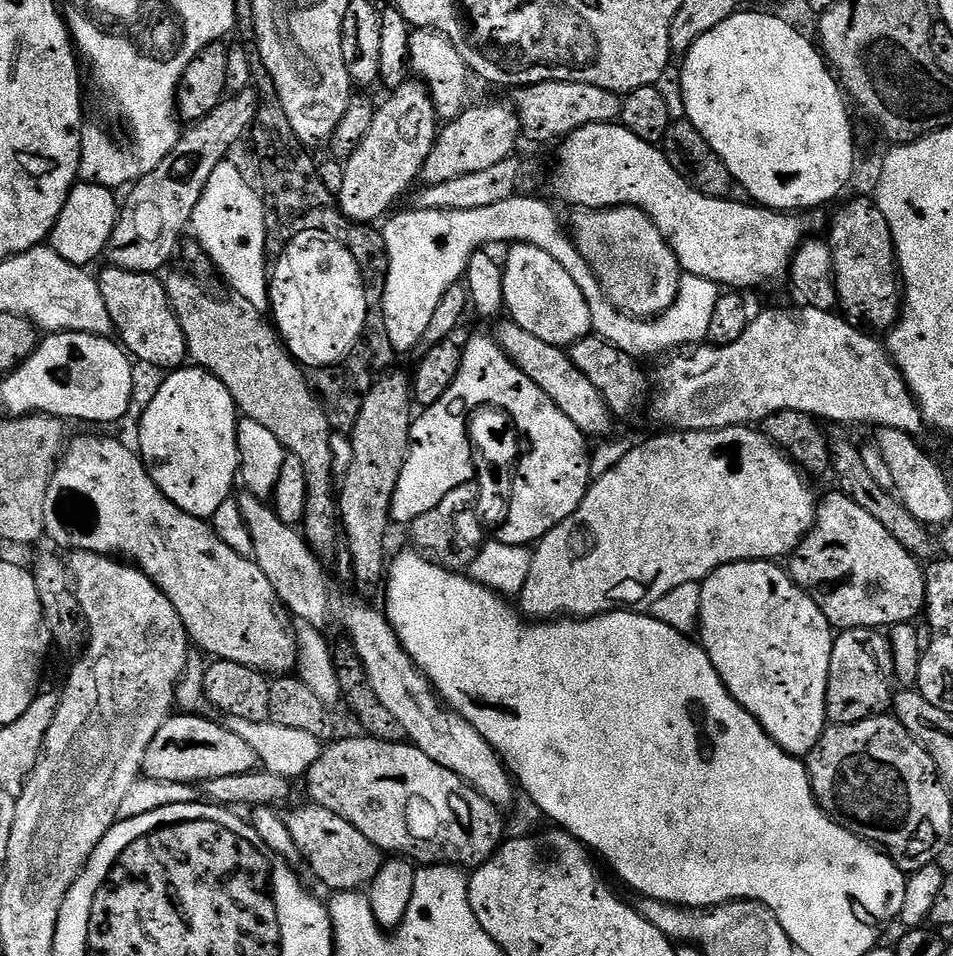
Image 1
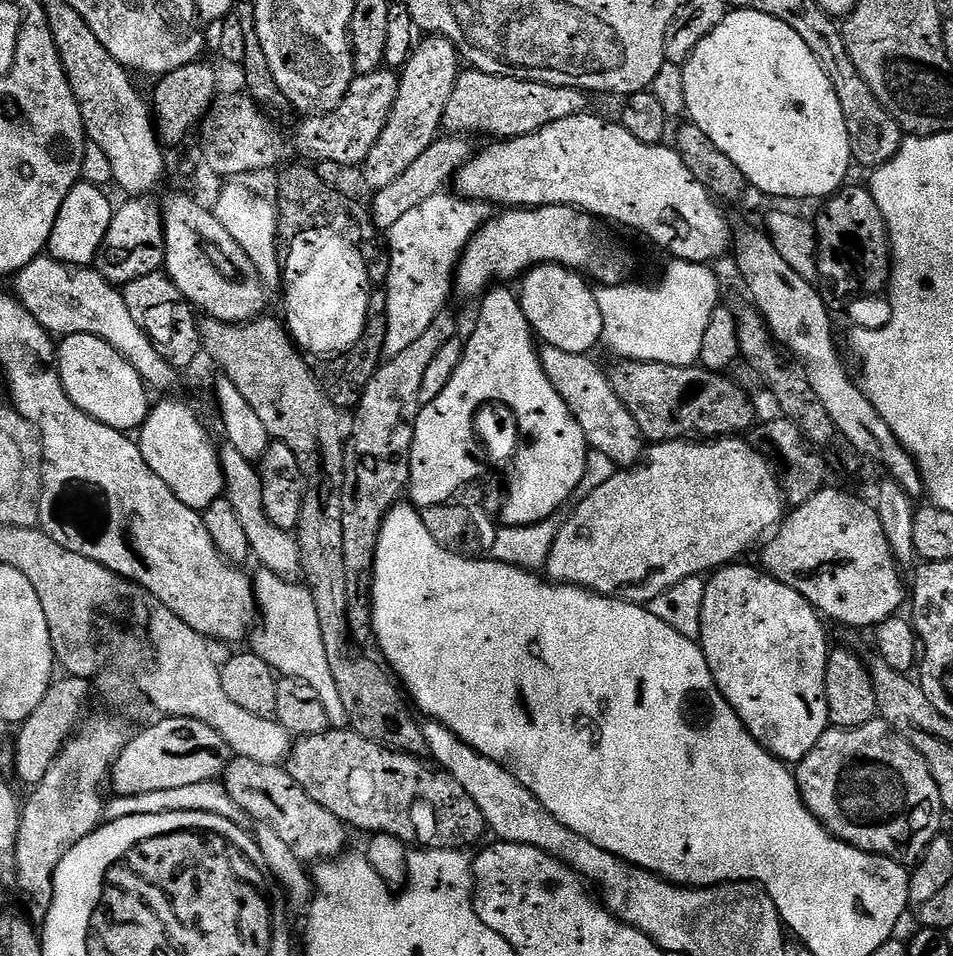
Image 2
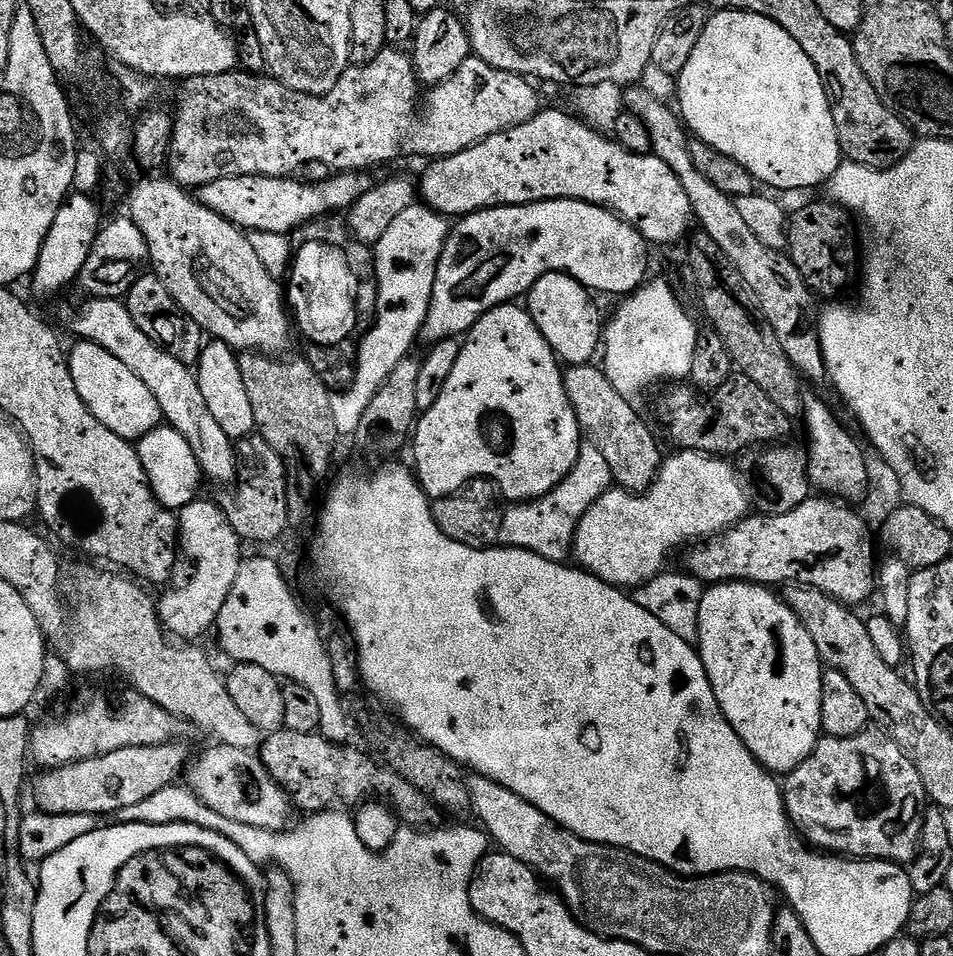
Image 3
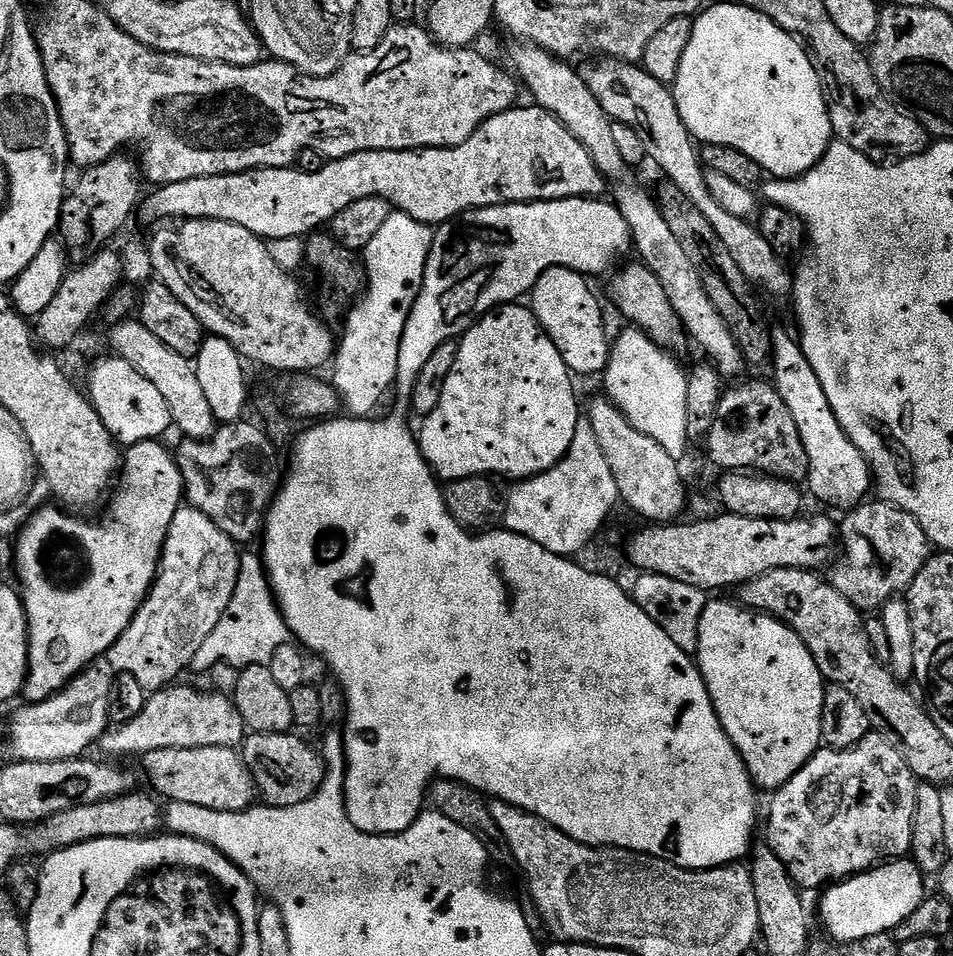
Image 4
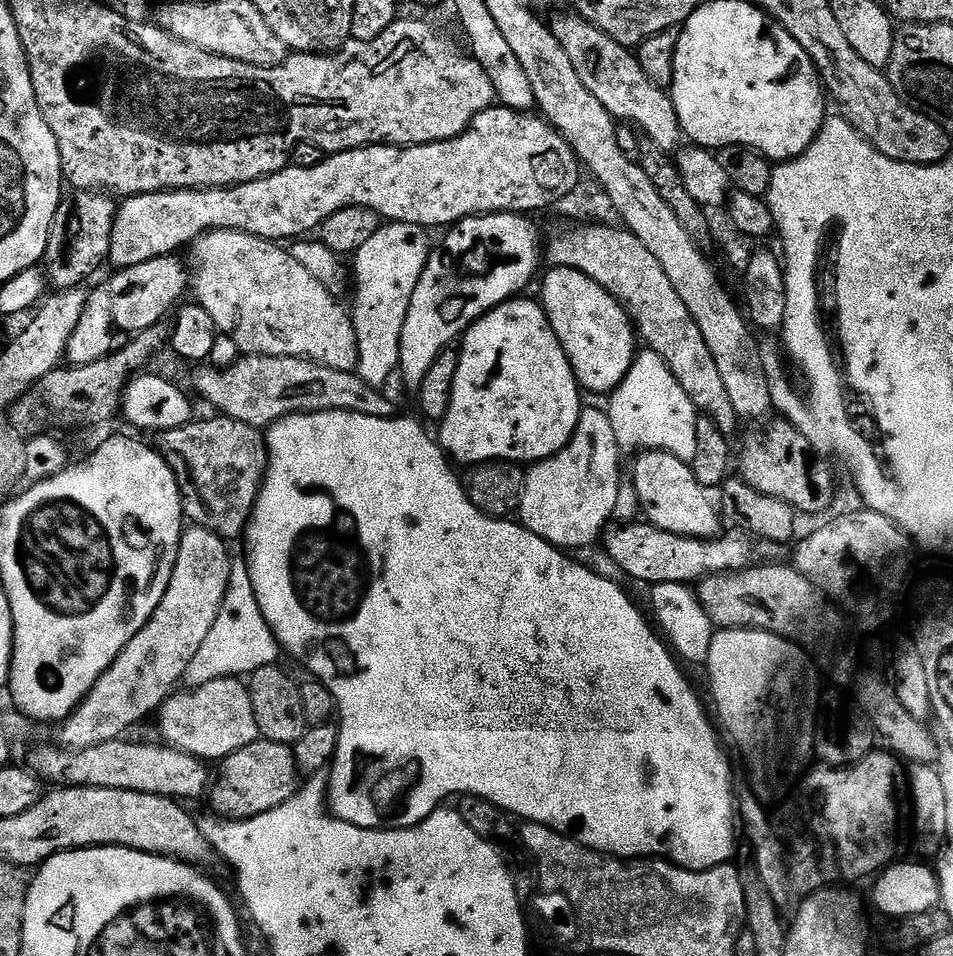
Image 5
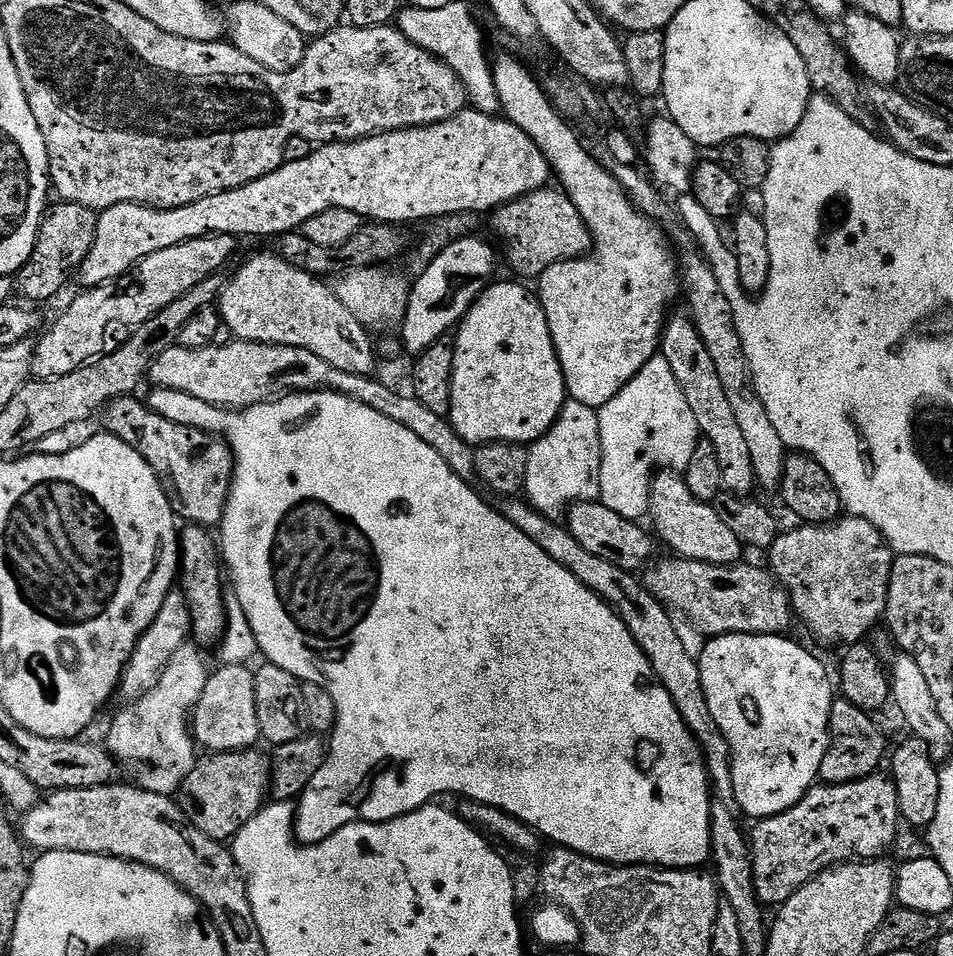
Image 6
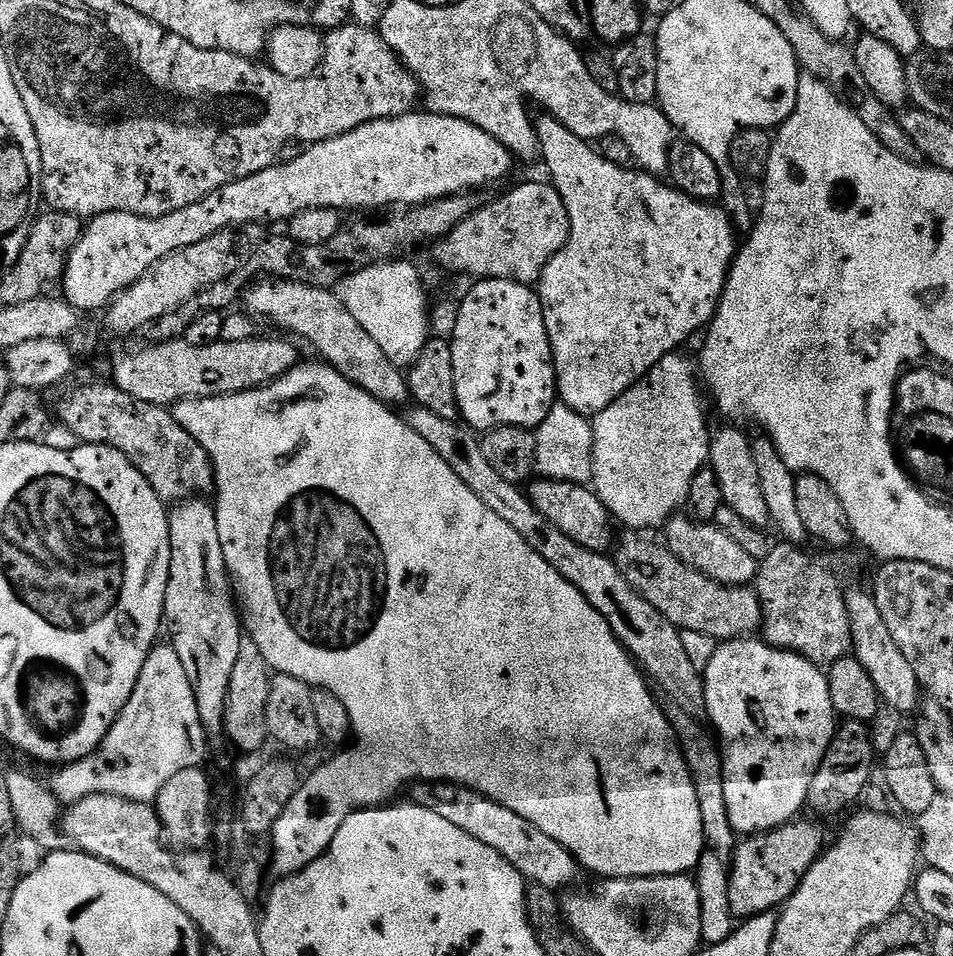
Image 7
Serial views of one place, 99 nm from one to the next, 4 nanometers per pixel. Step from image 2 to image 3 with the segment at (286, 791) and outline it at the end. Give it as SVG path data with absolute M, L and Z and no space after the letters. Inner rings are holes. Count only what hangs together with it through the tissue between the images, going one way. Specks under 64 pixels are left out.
M216 742L200 757L198 755L186 768L186 787L214 814L230 818L234 822L246 822L246 826L258 826L271 832L283 832L293 819L294 805L287 794L274 782L274 778L251 748L226 746Z

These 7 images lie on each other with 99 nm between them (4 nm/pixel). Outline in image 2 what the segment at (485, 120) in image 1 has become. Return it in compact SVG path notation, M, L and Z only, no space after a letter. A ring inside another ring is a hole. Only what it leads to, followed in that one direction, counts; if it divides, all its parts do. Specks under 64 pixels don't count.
M444 134L437 138L422 154L394 182L382 187L374 192L372 197L372 216L370 212L370 224L381 230L387 230L398 222L398 218L403 218L409 210L414 210L414 206L422 206L426 198L441 195L444 188L453 181L456 171L474 155L471 139L460 134Z

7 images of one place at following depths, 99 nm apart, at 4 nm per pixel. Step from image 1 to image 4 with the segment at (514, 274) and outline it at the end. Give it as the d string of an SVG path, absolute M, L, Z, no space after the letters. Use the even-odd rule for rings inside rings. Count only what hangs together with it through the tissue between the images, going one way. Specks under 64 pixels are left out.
M570 268L547 269L530 293L530 307L536 313L537 322L544 327L544 333L552 339L554 346L558 346L568 371L577 377L599 377L608 367L610 336L608 340L604 312L587 282L583 275Z

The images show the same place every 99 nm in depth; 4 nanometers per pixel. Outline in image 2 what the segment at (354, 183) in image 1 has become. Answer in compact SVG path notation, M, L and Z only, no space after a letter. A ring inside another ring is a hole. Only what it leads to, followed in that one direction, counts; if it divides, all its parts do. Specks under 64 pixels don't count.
M428 34L423 38L425 40L421 43L419 41L415 45L407 61L401 67L391 112L377 142L371 148L370 154L362 165L364 182L374 192L388 186L390 182L394 182L398 175L402 174L415 159L420 158L433 141L438 138L443 125L445 108L452 96L453 86L460 73L460 66L458 66L460 55L446 37L439 34Z

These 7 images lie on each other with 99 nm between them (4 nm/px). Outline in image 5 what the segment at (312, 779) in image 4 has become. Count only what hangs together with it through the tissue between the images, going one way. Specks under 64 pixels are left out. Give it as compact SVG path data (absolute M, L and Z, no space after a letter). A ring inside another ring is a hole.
M263 738L250 746L230 754L219 765L220 773L215 773L210 788L212 808L225 821L249 820L258 814L280 808L289 803L296 792L298 773L293 749L286 744L270 742Z

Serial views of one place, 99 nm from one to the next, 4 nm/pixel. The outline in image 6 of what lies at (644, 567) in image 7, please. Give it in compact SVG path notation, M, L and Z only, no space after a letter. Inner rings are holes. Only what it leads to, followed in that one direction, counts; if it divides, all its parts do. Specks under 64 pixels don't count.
M683 558L671 559L657 559L656 568L649 567L643 573L642 583L665 609L676 614L681 612L687 623L696 625L709 637L734 634L779 636L789 631L787 628L794 621L792 600L767 567L755 568L747 562L707 564Z

